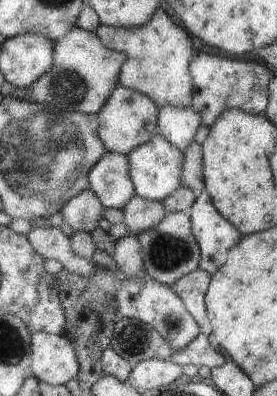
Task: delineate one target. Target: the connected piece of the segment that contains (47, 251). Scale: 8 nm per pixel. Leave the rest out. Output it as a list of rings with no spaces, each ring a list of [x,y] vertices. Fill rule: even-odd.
[[[58,227],[34,228],[31,229],[27,237],[33,250],[40,257],[45,260],[57,260],[63,265],[63,269],[67,269],[67,271],[71,271],[75,275],[89,277],[89,275],[97,273],[99,269],[107,269],[107,266],[97,265],[90,259],[77,257],[72,249],[71,238],[67,237]]]

